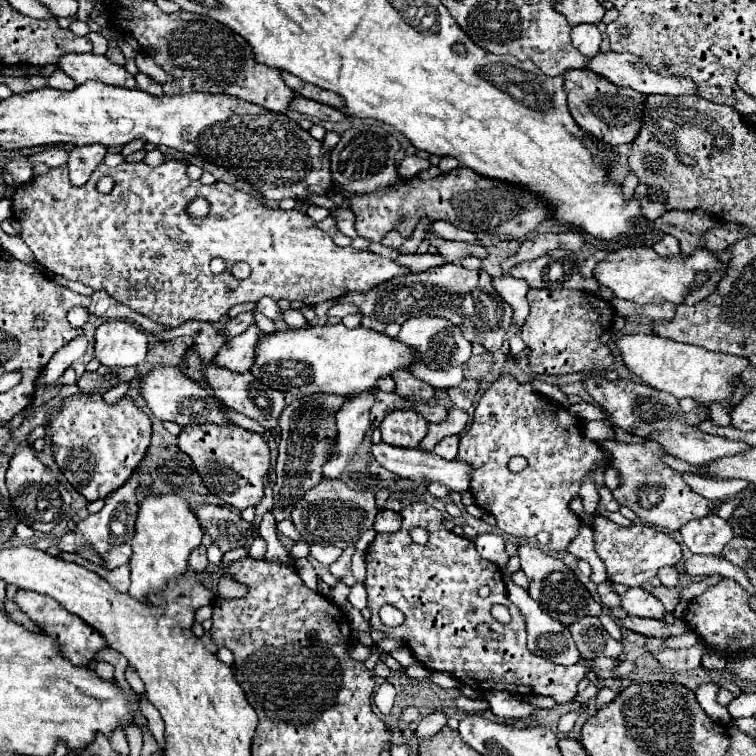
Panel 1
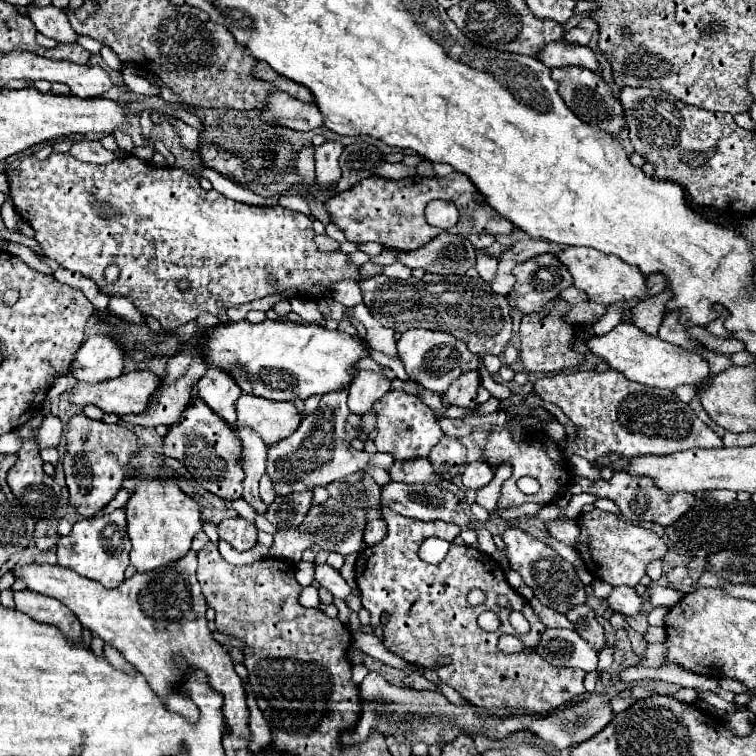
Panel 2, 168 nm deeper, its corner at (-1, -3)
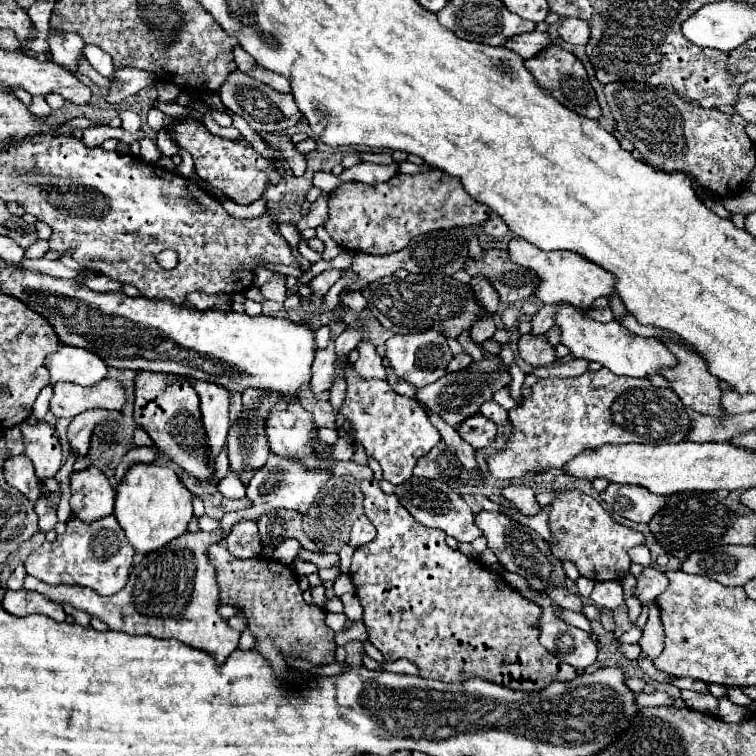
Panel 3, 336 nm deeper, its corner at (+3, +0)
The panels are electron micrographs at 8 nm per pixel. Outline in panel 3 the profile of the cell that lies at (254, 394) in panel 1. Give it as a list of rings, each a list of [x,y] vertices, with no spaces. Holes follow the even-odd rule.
[[[279,400],[279,404],[271,410],[271,418],[265,424],[265,430],[267,430],[267,438],[269,438],[269,446],[271,446],[273,454],[277,454],[281,458],[289,458],[289,460],[299,460],[301,466],[305,466],[307,470],[329,470],[331,476],[351,474],[357,480],[361,480],[361,478],[373,478],[373,472],[371,472],[369,466],[359,466],[355,462],[351,462],[351,464],[325,462],[325,460],[321,460],[321,458],[315,456],[313,438],[315,438],[317,426],[313,422],[313,416],[307,410],[303,410],[303,406],[299,402],[287,404],[285,400]]]

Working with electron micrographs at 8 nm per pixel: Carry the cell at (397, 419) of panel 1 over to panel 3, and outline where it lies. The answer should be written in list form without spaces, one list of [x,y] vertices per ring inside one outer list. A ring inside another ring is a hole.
[[[353,364],[347,368],[347,394],[339,412],[351,424],[355,432],[355,444],[361,444],[369,458],[375,458],[383,468],[383,478],[393,486],[407,482],[419,458],[423,458],[439,440],[439,430],[429,422],[427,412],[415,398],[397,394],[385,380],[365,380],[353,372]]]

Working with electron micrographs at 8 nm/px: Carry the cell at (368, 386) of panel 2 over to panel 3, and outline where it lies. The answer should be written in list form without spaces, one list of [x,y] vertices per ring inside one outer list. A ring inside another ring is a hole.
[[[361,340],[357,344],[359,360],[355,362],[355,372],[363,378],[387,378],[387,372],[383,368],[383,360],[377,356],[375,346],[367,340]]]

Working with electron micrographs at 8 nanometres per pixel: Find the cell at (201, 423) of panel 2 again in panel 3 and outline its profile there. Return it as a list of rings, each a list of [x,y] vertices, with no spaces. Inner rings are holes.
[[[139,372],[135,378],[135,422],[151,436],[145,436],[141,428],[135,430],[131,446],[157,446],[173,462],[177,462],[185,472],[195,478],[209,480],[213,468],[205,466],[205,430],[201,430],[201,410],[197,402],[197,392],[193,386],[173,374]],[[183,382],[183,384],[179,384]],[[153,440],[153,442],[151,442]]]

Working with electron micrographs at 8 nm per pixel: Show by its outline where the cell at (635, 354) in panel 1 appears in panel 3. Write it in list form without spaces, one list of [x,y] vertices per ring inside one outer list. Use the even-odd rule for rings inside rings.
[[[559,306],[553,318],[555,318],[555,326],[561,330],[561,344],[569,348],[573,358],[599,362],[601,366],[609,368],[613,374],[649,378],[651,374],[657,374],[661,368],[675,366],[677,362],[665,344],[661,344],[655,338],[641,338],[629,332],[627,328],[619,326],[619,322],[615,320],[601,324],[573,306]]]

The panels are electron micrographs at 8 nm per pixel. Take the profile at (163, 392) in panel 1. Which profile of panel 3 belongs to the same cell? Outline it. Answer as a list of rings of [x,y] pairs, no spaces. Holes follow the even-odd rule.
[[[101,380],[89,388],[81,388],[69,382],[53,384],[53,396],[49,402],[49,410],[61,418],[75,418],[77,414],[89,408],[103,408],[103,410],[121,410],[125,404],[125,390],[115,380]]]

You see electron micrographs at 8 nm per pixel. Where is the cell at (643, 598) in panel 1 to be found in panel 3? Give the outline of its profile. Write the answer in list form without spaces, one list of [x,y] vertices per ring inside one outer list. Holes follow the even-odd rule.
[[[595,582],[589,598],[599,608],[615,610],[623,604],[623,588],[619,582]]]

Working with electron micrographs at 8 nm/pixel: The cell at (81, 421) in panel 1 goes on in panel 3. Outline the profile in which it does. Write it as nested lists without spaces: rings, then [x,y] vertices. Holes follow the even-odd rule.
[[[95,466],[71,474],[71,510],[81,522],[95,522],[113,514],[115,490]]]

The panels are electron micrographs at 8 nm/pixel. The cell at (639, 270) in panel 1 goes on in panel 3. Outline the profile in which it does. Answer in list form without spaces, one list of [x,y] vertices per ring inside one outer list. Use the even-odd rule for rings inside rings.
[[[525,238],[509,240],[507,252],[509,252],[511,262],[515,262],[519,266],[525,266],[525,268],[529,268],[537,274],[539,284],[535,288],[535,296],[543,304],[567,302],[567,304],[577,306],[577,308],[589,308],[595,298],[607,296],[609,292],[613,292],[611,274],[601,270],[601,266],[593,266],[593,262],[585,262],[585,258],[581,258],[579,254],[573,254],[573,252],[567,252],[567,250],[545,252],[545,250],[539,250],[537,246],[529,244]]]

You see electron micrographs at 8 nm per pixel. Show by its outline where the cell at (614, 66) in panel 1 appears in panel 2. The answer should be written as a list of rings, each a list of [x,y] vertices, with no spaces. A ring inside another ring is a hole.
[[[555,41],[555,45],[547,45],[545,53],[541,55],[541,61],[553,69],[553,67],[585,67],[593,69],[595,73],[601,73],[601,63],[597,59],[597,53],[593,53],[589,47],[569,45],[567,41]]]

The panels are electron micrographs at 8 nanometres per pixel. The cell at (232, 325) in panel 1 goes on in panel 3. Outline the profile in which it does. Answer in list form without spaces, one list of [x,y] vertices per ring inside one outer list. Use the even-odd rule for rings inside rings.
[[[85,410],[73,418],[73,422],[67,428],[67,442],[71,450],[77,454],[77,458],[83,458],[87,454],[93,426],[111,416],[115,416],[115,420],[121,418],[119,412],[109,412],[109,410]]]

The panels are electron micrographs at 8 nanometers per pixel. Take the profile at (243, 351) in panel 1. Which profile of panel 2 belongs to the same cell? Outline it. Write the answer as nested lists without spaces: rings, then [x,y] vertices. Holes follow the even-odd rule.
[[[211,365],[207,373],[199,379],[199,397],[229,425],[235,423],[235,399],[241,395],[239,385],[235,379],[219,369],[217,365]]]

